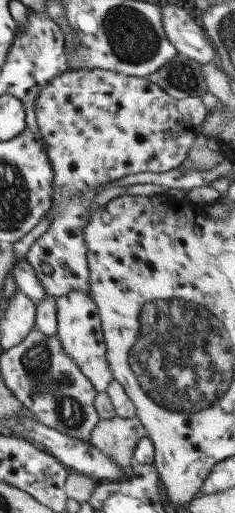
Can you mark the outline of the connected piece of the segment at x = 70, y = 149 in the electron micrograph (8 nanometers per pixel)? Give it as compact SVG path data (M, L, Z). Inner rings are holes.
M80 69L66 70L50 79L36 98L36 121L54 169L52 204L45 215L50 219L50 228L34 241L25 256L26 261L34 267L45 293L56 298L70 291L90 293L84 229L90 221L90 207L98 195L96 189L108 188L113 181L126 175L162 173L180 167L194 139L202 133L202 121L208 115L209 110L204 106L202 98L173 98L147 77L132 77L105 69Z

